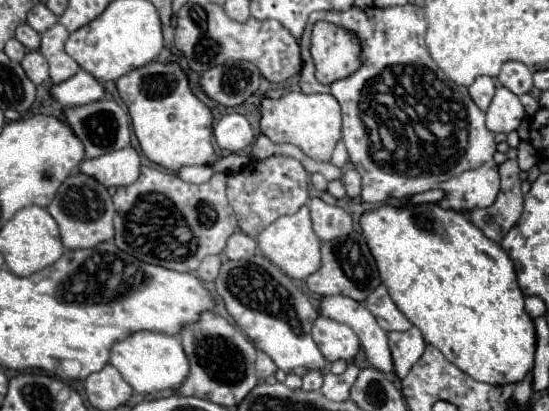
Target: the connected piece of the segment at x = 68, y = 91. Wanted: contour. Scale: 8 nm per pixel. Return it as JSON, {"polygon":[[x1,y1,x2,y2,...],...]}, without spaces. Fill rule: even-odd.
{"polygon":[[80,69,68,81,52,83,50,97,56,99,62,107,78,107,92,101,100,101,104,97,104,89,88,71]]}

